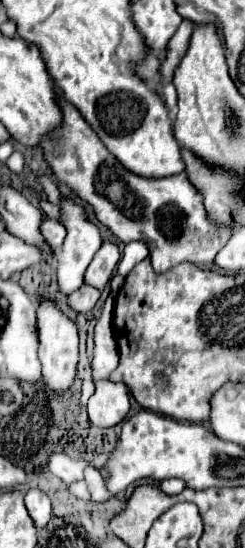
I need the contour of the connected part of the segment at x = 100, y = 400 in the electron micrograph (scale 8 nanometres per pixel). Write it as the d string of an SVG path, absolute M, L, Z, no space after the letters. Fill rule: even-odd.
M96 381L96 391L88 399L88 417L96 427L114 427L124 421L130 409L128 387L124 383Z

